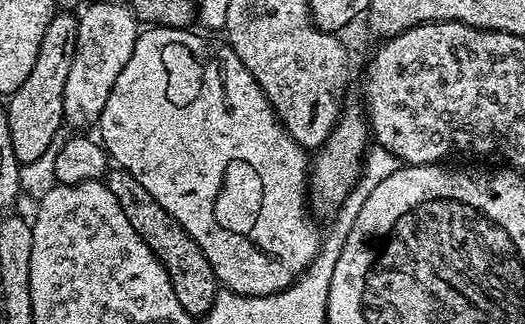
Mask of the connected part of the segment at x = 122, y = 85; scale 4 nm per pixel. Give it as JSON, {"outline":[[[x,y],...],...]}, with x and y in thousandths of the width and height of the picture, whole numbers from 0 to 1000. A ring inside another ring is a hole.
{"outline":[[[280,83],[265,108],[259,142],[251,154],[251,179],[244,179],[244,204],[229,216],[229,241],[221,241],[221,265],[213,265],[213,290],[206,290],[206,315],[198,327],[183,395],[185,404],[194,404],[190,444],[200,478],[208,491],[211,481],[223,515],[244,525],[244,537],[251,537],[251,549],[259,549],[259,562],[267,562],[267,574],[274,574],[274,586],[282,586],[282,599],[290,599],[297,623],[305,623],[305,636],[312,636],[312,648],[320,648],[320,660],[328,660],[328,673],[335,673],[335,685],[350,698],[350,710],[358,710],[373,759],[389,772],[389,796],[396,796],[410,858],[429,898],[448,901],[459,914],[509,914],[537,901],[552,886],[573,852],[579,830],[606,793],[610,704],[606,716],[604,698],[598,694],[600,670],[587,651],[585,460],[573,457],[552,423],[549,401],[537,395],[537,380],[530,373],[530,355],[518,340],[503,278],[495,278],[488,241],[472,228],[465,191],[450,179],[436,133],[423,130],[423,139],[413,148],[408,136],[392,136],[390,117],[375,111],[370,93]]]}

